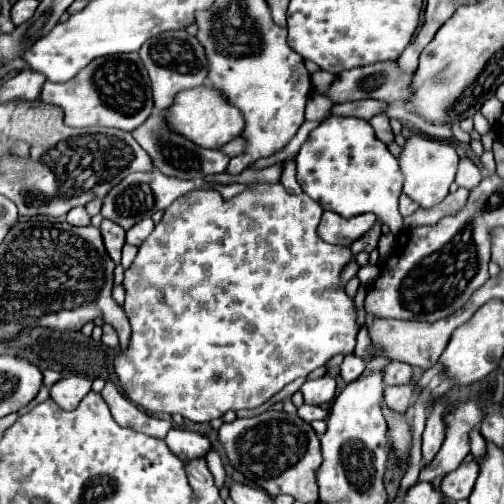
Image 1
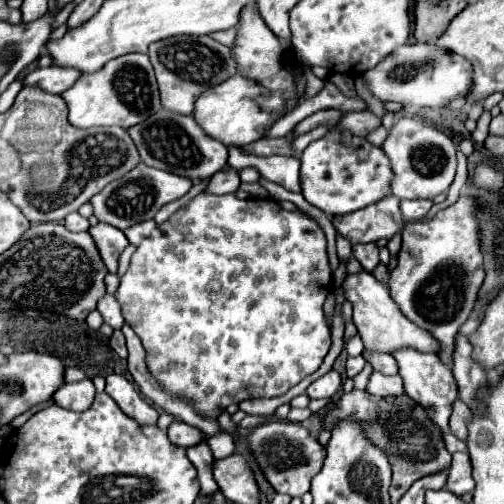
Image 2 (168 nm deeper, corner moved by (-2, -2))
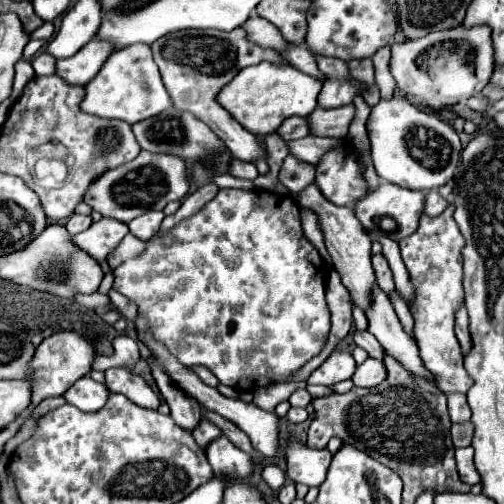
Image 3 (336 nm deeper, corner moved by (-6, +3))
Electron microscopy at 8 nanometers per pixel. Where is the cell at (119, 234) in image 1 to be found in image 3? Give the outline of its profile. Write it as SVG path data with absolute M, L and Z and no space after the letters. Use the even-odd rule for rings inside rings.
M103 217L101 221L93 223L85 233L73 235L73 241L87 251L93 259L105 261L107 255L121 243L121 239L129 233L129 227L121 221Z

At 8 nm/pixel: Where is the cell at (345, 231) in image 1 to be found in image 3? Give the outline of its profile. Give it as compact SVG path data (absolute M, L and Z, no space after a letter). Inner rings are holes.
M381 183L379 189L367 193L365 199L359 199L359 201L355 203L353 211L355 211L355 217L361 221L361 225L363 225L363 229L365 229L367 233L387 235L387 237L391 237L393 241L399 241L399 239L411 235L411 233L417 229L419 217L421 217L421 213L423 213L423 195L425 195L423 191L411 191L411 189L395 187L393 183ZM383 217L393 219L393 221L397 223L397 229L395 229L395 231L389 231L389 233L383 231L383 229L381 229L381 219L383 219Z

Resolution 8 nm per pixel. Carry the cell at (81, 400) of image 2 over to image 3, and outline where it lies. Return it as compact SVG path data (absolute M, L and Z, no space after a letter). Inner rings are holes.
M89 375L79 379L73 387L69 387L63 397L67 403L75 405L81 411L99 411L107 401L109 389L103 383L93 381Z

